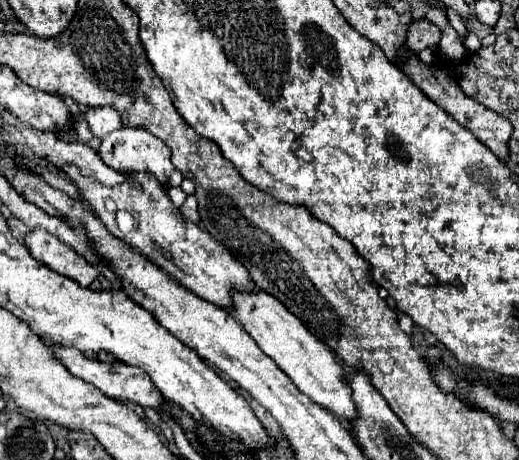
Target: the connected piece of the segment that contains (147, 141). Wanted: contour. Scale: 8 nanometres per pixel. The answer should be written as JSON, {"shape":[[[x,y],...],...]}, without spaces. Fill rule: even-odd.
{"shape":[[[120,128],[106,138],[102,138],[102,148],[100,148],[100,158],[114,170],[122,174],[132,174],[132,172],[152,172],[162,186],[172,184],[172,176],[176,172],[174,164],[170,162],[170,148],[158,140],[156,136],[148,134],[146,130],[132,130],[132,128]]]}

